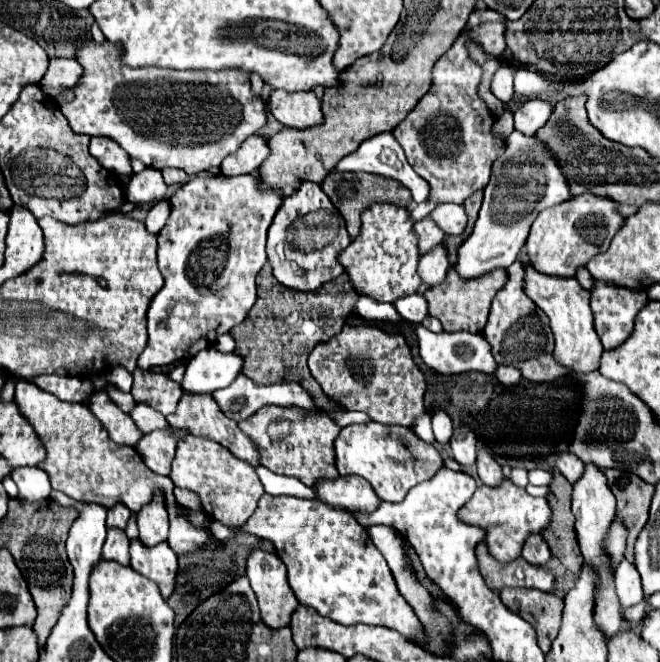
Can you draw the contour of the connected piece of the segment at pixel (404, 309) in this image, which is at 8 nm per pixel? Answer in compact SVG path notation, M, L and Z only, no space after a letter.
M406 296L394 302L398 314L408 322L422 322L428 314L428 304L422 296Z

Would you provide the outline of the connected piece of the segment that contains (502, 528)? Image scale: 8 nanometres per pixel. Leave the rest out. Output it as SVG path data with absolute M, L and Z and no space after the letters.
M504 480L498 488L480 486L458 516L468 524L486 528L486 544L490 546L490 554L494 554L500 562L510 562L520 556L528 534L540 534L548 526L552 512L546 498L534 498L524 488Z

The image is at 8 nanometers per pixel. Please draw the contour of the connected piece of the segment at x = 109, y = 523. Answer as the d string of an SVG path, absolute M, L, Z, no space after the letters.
M116 504L114 508L108 510L108 518L106 518L106 528L118 528L124 530L126 524L130 520L130 510L126 510L124 504Z

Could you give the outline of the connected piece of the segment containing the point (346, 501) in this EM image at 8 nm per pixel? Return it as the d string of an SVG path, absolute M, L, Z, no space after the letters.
M340 476L336 480L320 480L314 484L318 498L338 510L346 512L374 512L380 504L376 492L360 476Z

